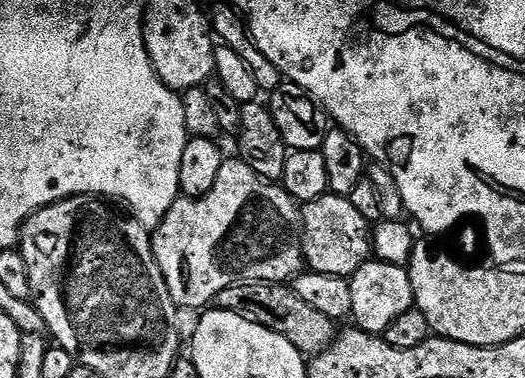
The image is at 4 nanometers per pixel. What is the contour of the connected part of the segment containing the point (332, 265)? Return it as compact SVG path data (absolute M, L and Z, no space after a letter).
M330 193L317 197L317 201L302 204L303 257L306 266L317 273L329 273L333 277L350 279L361 269L363 263L372 258L372 224L367 222L357 209L353 209L350 198Z

